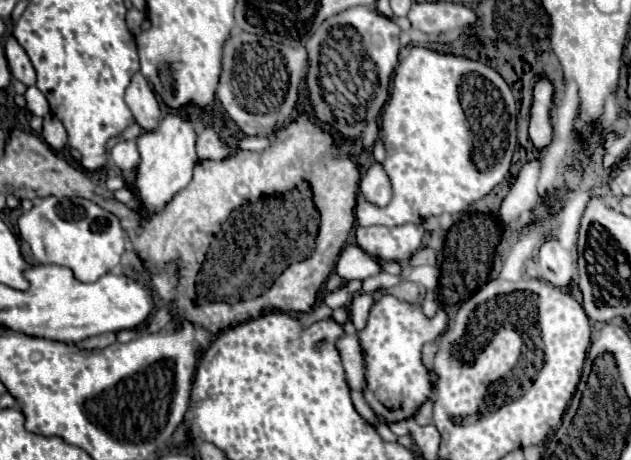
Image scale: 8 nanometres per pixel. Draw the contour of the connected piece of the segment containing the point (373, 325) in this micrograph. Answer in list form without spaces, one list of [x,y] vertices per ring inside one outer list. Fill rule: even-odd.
[[[382,295],[372,305],[370,315],[368,315],[368,323],[358,333],[358,341],[362,343],[360,347],[362,347],[362,355],[364,355],[364,377],[366,377],[366,385],[364,385],[362,393],[364,393],[366,403],[378,415],[378,419],[382,419],[384,423],[396,423],[402,419],[410,419],[416,415],[420,405],[432,397],[438,377],[432,369],[428,369],[422,363],[422,347],[424,347],[424,343],[438,339],[446,331],[446,325],[448,325],[448,315],[444,309],[438,309],[434,317],[426,317],[420,305],[400,301],[394,295]]]

